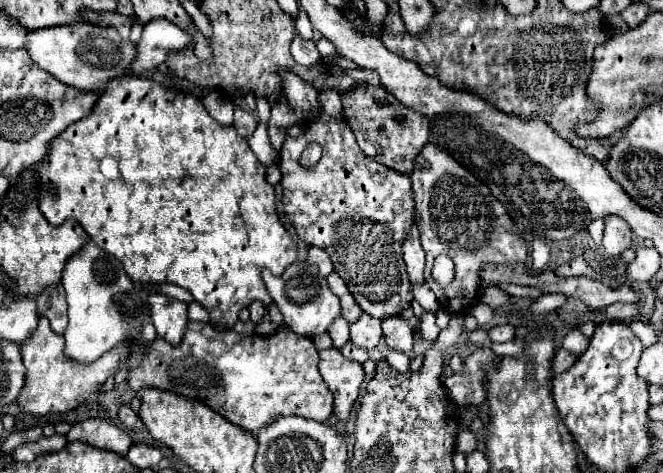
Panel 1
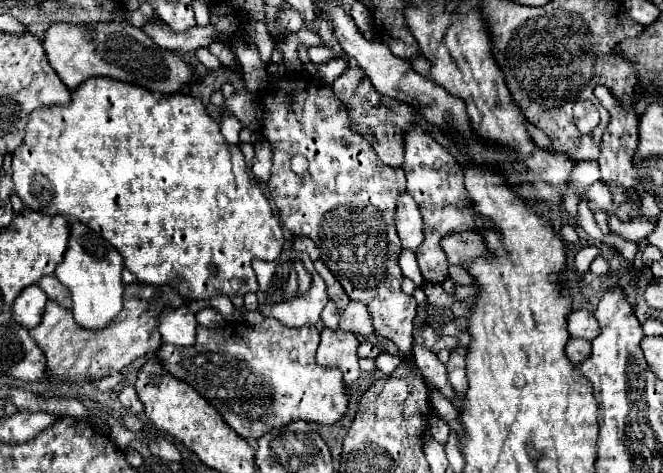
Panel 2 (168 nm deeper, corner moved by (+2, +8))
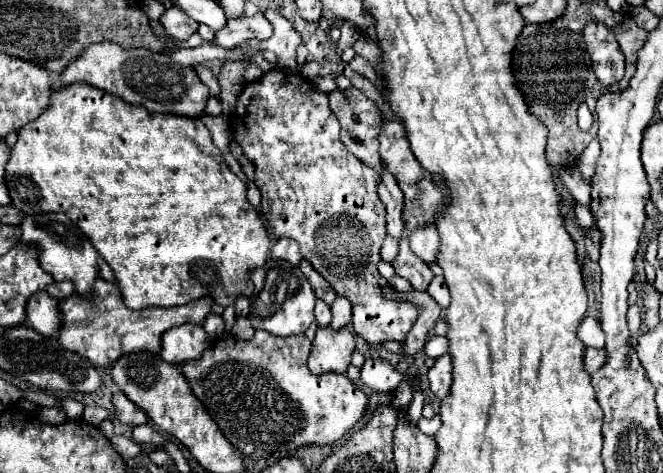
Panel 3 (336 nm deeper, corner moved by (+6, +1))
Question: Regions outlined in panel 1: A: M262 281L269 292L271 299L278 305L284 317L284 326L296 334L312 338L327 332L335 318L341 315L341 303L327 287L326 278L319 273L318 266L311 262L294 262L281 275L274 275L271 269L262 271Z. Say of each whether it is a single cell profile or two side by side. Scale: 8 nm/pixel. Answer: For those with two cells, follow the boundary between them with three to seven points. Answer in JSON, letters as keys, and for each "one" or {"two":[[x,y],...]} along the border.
{"A":"one"}

